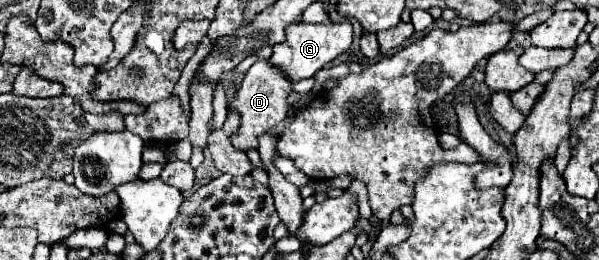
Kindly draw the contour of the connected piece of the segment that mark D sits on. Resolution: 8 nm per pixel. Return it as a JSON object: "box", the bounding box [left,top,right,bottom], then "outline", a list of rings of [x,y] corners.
{"box":[228,59,292,151],"outline":[[[266,59],[256,61],[256,63],[248,69],[248,73],[246,73],[246,77],[244,77],[240,89],[236,91],[234,101],[228,103],[228,109],[234,109],[234,111],[238,111],[238,113],[242,115],[240,129],[238,129],[238,131],[234,133],[234,137],[232,137],[234,147],[238,147],[238,149],[242,149],[242,151],[248,151],[248,149],[252,149],[252,147],[258,147],[258,137],[260,137],[262,133],[272,131],[272,129],[278,125],[278,121],[284,119],[286,109],[288,109],[286,97],[288,97],[290,93],[292,93],[292,83],[290,83],[276,67],[272,67]]]}

